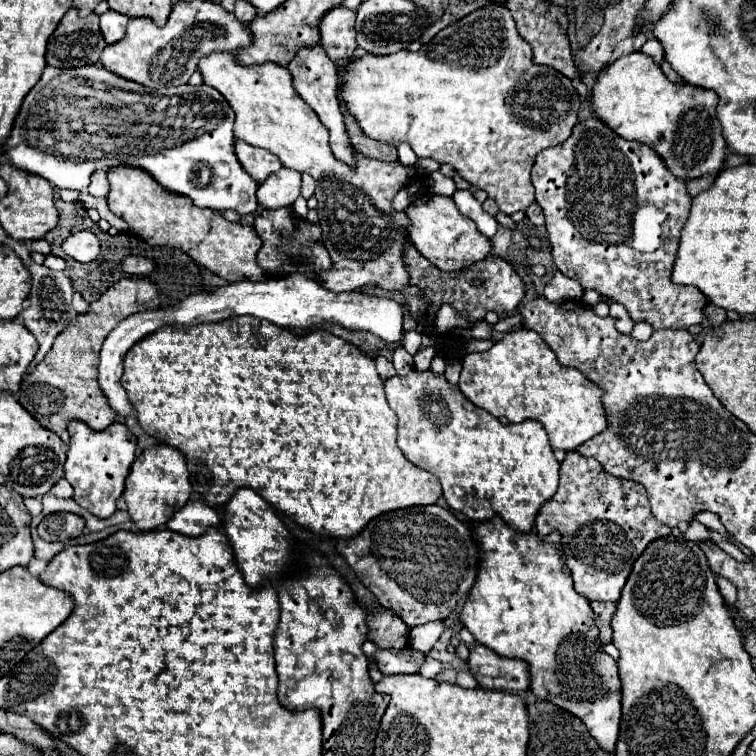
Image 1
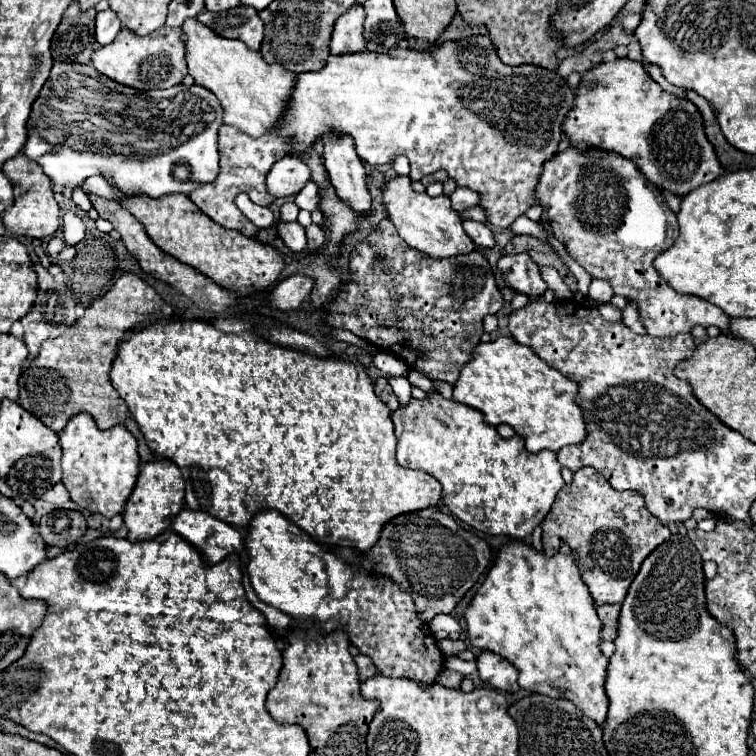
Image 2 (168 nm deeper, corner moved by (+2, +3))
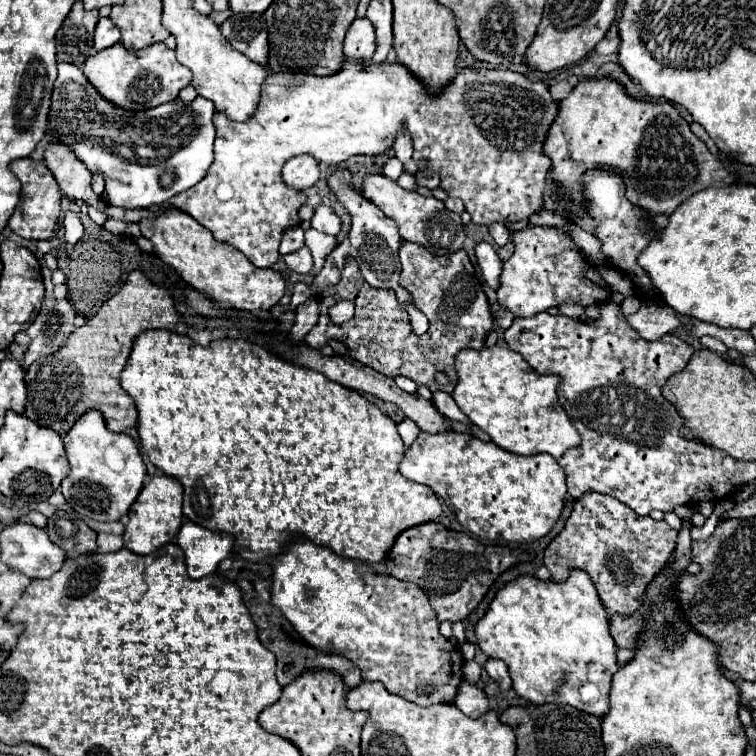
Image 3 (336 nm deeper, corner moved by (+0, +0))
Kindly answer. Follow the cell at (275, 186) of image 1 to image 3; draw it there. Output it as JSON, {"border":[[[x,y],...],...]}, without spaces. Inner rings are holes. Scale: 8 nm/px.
{"border":[[[300,154],[294,156],[286,162],[286,166],[282,168],[282,178],[288,186],[296,188],[296,190],[306,190],[310,186],[314,186],[314,182],[320,176],[320,168],[318,162],[312,156]]]}

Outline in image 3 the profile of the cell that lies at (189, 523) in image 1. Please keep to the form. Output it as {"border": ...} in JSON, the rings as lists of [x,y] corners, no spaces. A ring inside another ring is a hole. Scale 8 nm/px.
{"border":[[[186,522],[180,528],[176,542],[186,556],[186,574],[198,580],[212,574],[218,564],[230,556],[234,538],[228,534],[208,532],[198,524]]]}

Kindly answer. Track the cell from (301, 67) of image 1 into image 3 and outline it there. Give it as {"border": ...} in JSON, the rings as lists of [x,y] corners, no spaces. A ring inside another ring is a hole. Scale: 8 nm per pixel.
{"border":[[[336,170],[336,172],[330,174],[328,184],[334,190],[334,194],[338,196],[338,202],[350,212],[350,216],[352,216],[352,230],[350,230],[348,238],[342,244],[338,244],[336,250],[332,250],[328,254],[322,272],[312,282],[312,292],[318,294],[324,288],[334,286],[340,280],[344,258],[352,256],[352,258],[356,258],[360,262],[360,272],[362,272],[362,276],[366,278],[366,282],[370,286],[376,286],[376,288],[392,288],[396,292],[400,305],[408,312],[409,316],[418,316],[409,317],[409,320],[413,333],[421,335],[428,330],[429,320],[412,304],[412,297],[408,291],[399,285],[401,268],[400,262],[398,262],[398,248],[400,248],[400,244],[404,240],[398,234],[398,226],[394,224],[394,220],[386,218],[382,214],[382,210],[378,210],[378,206],[374,206],[372,202],[364,200],[358,192],[354,192],[354,188],[350,184],[350,178],[352,178],[352,174],[348,170]]]}

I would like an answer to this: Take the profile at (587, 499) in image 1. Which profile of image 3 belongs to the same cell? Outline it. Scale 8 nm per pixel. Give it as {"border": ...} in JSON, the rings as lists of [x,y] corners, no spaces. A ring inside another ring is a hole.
{"border":[[[588,492],[574,504],[564,530],[546,548],[544,564],[554,582],[564,582],[566,572],[576,568],[588,572],[606,610],[610,614],[630,616],[640,608],[650,580],[666,566],[676,536],[678,532],[666,522],[638,516],[610,496]]]}

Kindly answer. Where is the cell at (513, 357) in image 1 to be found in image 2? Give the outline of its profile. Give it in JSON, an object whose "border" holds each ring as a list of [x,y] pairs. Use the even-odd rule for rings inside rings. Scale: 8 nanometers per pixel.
{"border":[[[498,337],[496,341],[476,345],[454,385],[456,401],[482,411],[488,425],[508,423],[514,427],[526,439],[526,449],[532,453],[542,449],[558,453],[564,445],[584,441],[586,423],[582,409],[574,401],[576,393],[578,385],[572,379],[540,361],[532,349],[512,341],[512,337]]]}

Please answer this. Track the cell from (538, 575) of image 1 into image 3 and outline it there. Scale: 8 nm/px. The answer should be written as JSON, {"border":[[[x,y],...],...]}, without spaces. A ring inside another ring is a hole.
{"border":[[[574,570],[572,576],[556,584],[552,580],[542,582],[532,576],[520,576],[506,584],[490,604],[484,618],[476,624],[476,638],[480,650],[488,658],[504,660],[510,668],[514,692],[532,704],[570,704],[594,716],[608,712],[608,692],[614,672],[620,668],[616,662],[616,644],[608,630],[608,612],[596,594],[590,576],[582,570]]]}

